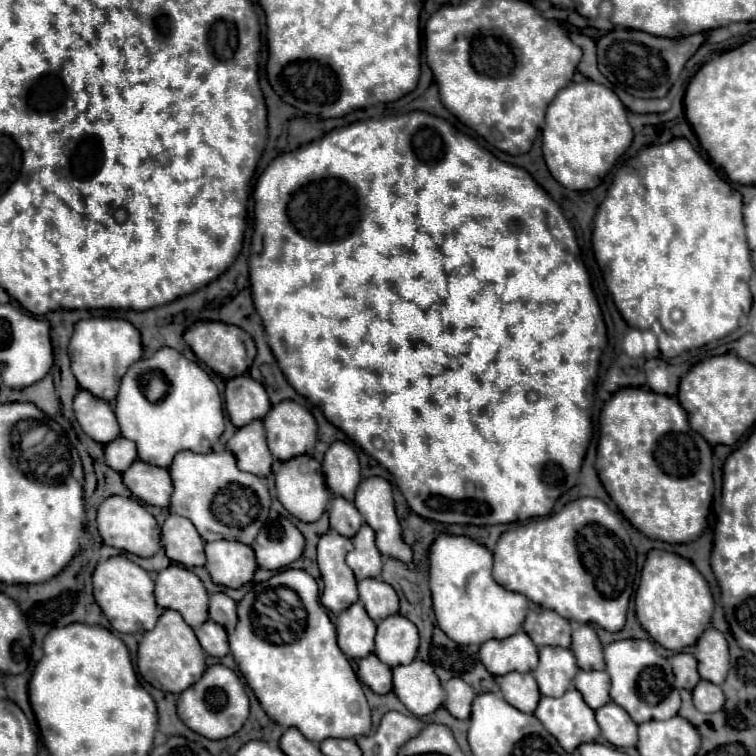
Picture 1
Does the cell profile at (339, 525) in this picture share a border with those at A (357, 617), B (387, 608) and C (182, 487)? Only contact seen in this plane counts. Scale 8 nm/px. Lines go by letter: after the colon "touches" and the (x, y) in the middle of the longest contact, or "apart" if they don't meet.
A: apart
B: apart
C: apart

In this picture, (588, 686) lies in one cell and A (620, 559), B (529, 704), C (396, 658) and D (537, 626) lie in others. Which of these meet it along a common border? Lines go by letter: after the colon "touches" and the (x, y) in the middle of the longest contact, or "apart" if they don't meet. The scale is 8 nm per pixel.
A: apart
B: apart
C: apart
D: apart

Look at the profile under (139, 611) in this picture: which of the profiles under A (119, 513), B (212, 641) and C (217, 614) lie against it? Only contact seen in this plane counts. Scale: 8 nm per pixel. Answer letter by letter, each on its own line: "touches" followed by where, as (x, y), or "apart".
A: touches (124, 553)
B: apart
C: apart

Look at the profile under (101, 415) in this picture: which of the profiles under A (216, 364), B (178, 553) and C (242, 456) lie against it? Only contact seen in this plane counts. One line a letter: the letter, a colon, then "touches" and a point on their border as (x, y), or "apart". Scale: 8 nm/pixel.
A: apart
B: apart
C: apart

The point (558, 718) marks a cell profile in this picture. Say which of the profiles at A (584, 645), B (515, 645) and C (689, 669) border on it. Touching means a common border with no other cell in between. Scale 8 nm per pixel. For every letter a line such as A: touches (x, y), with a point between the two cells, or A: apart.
A: apart
B: apart
C: apart

